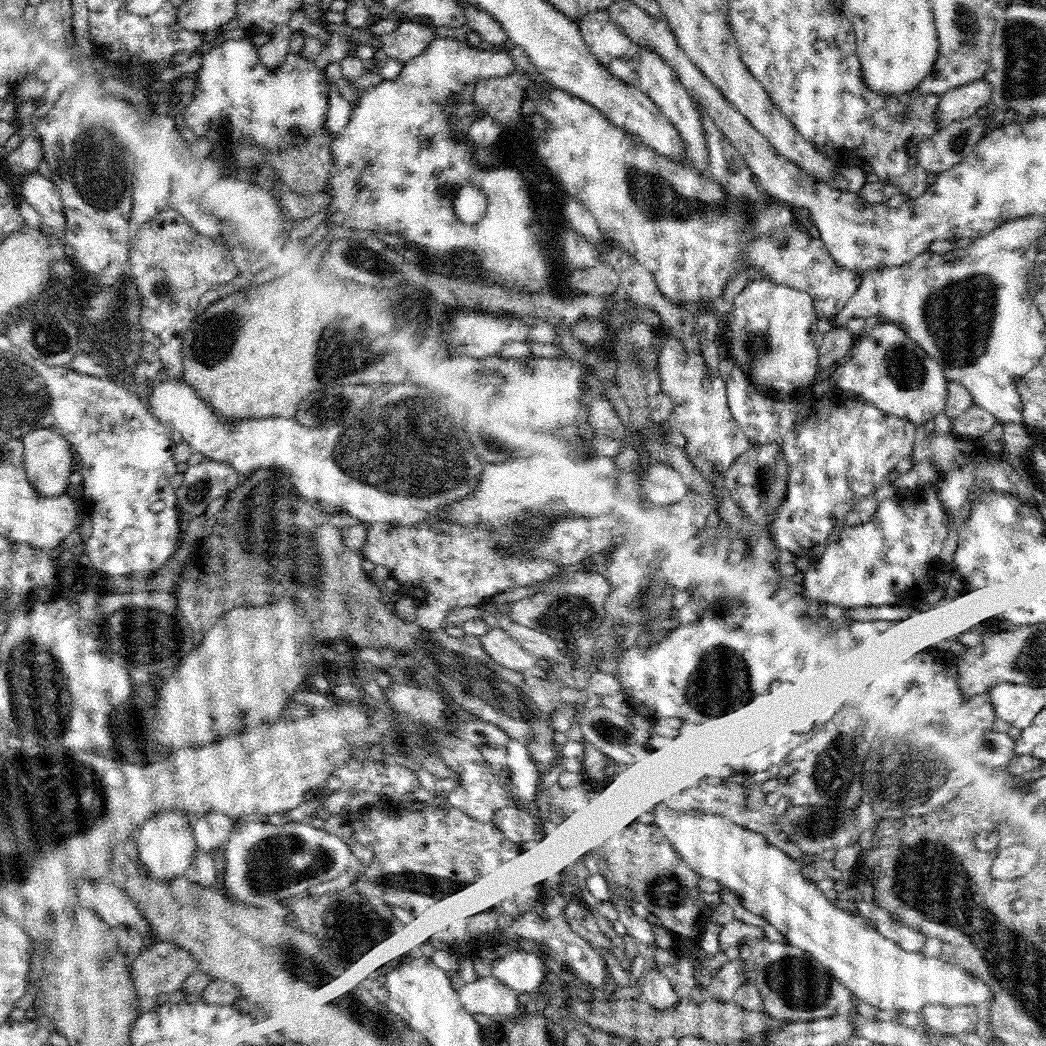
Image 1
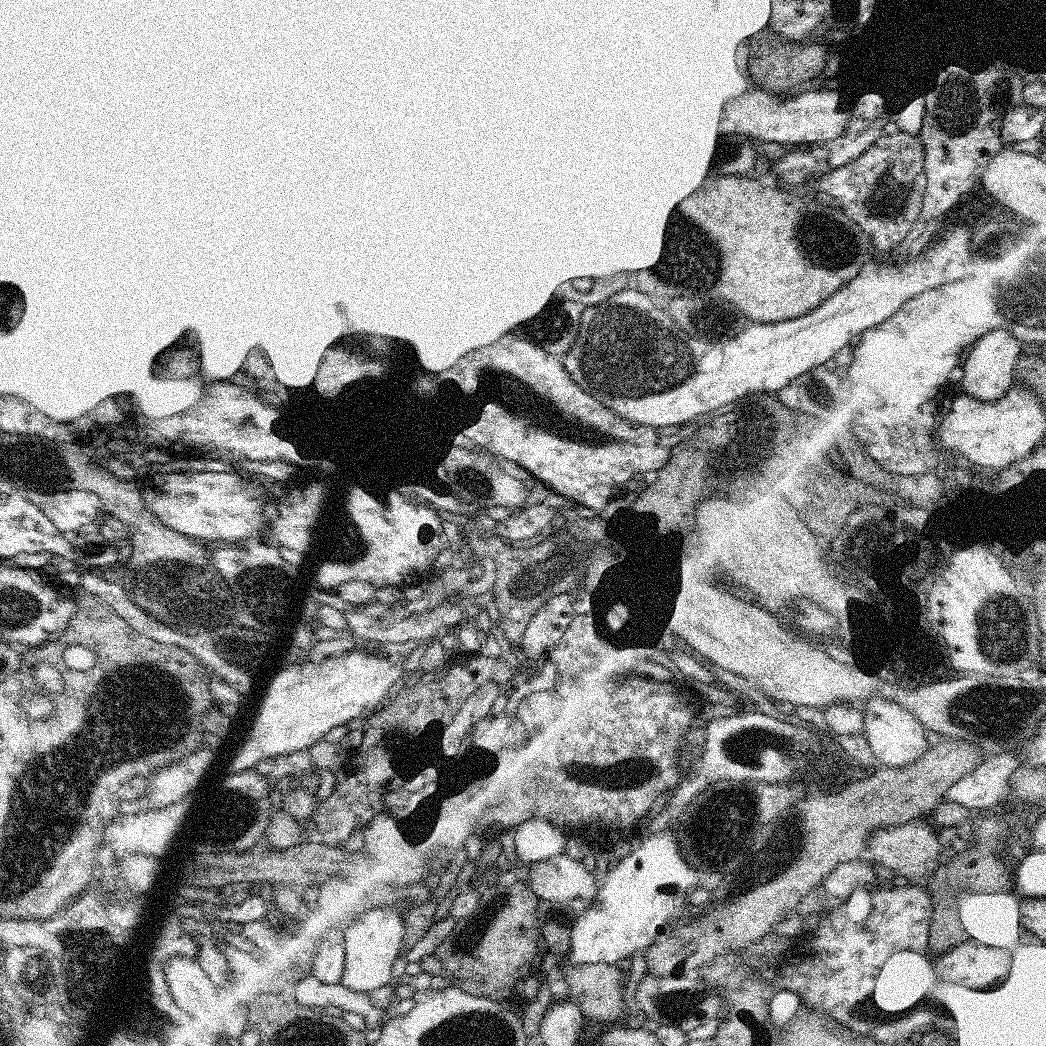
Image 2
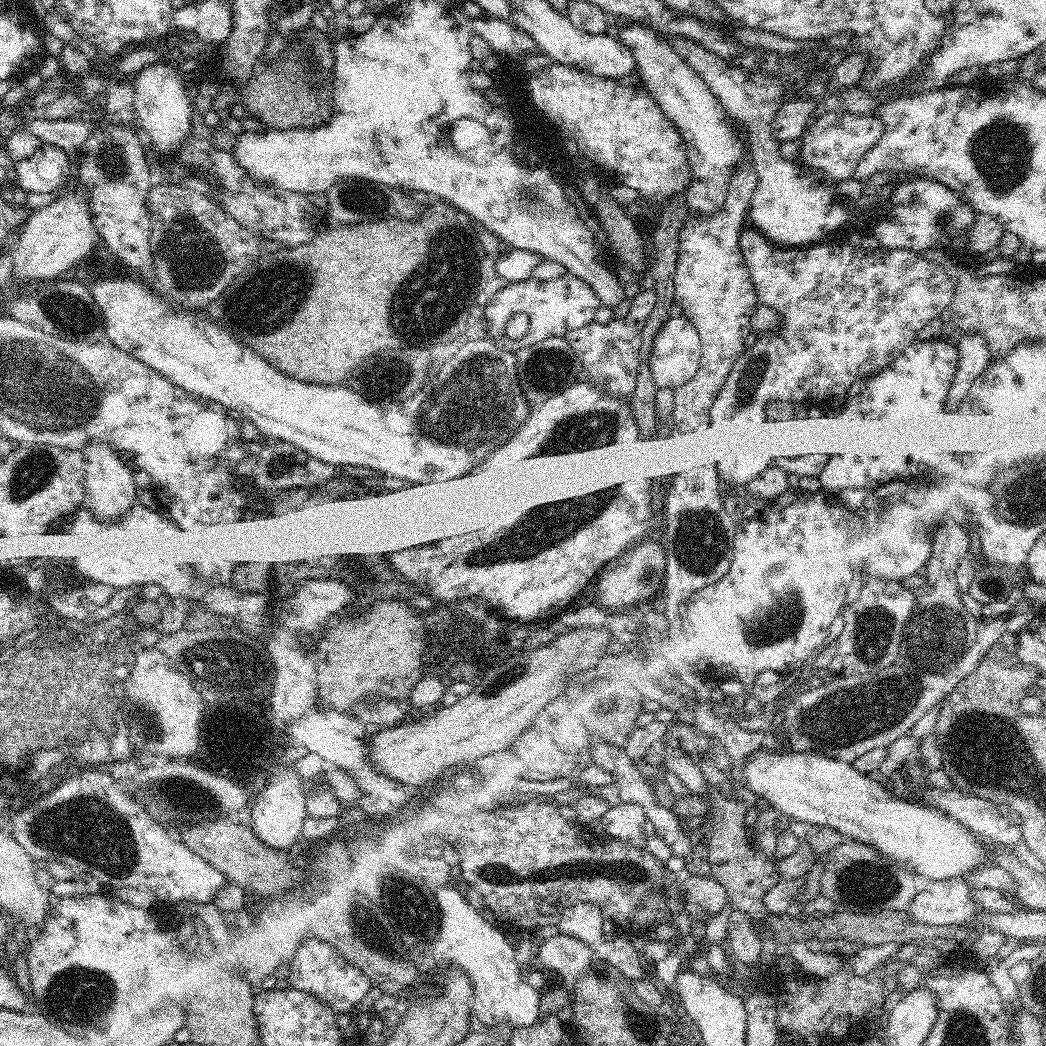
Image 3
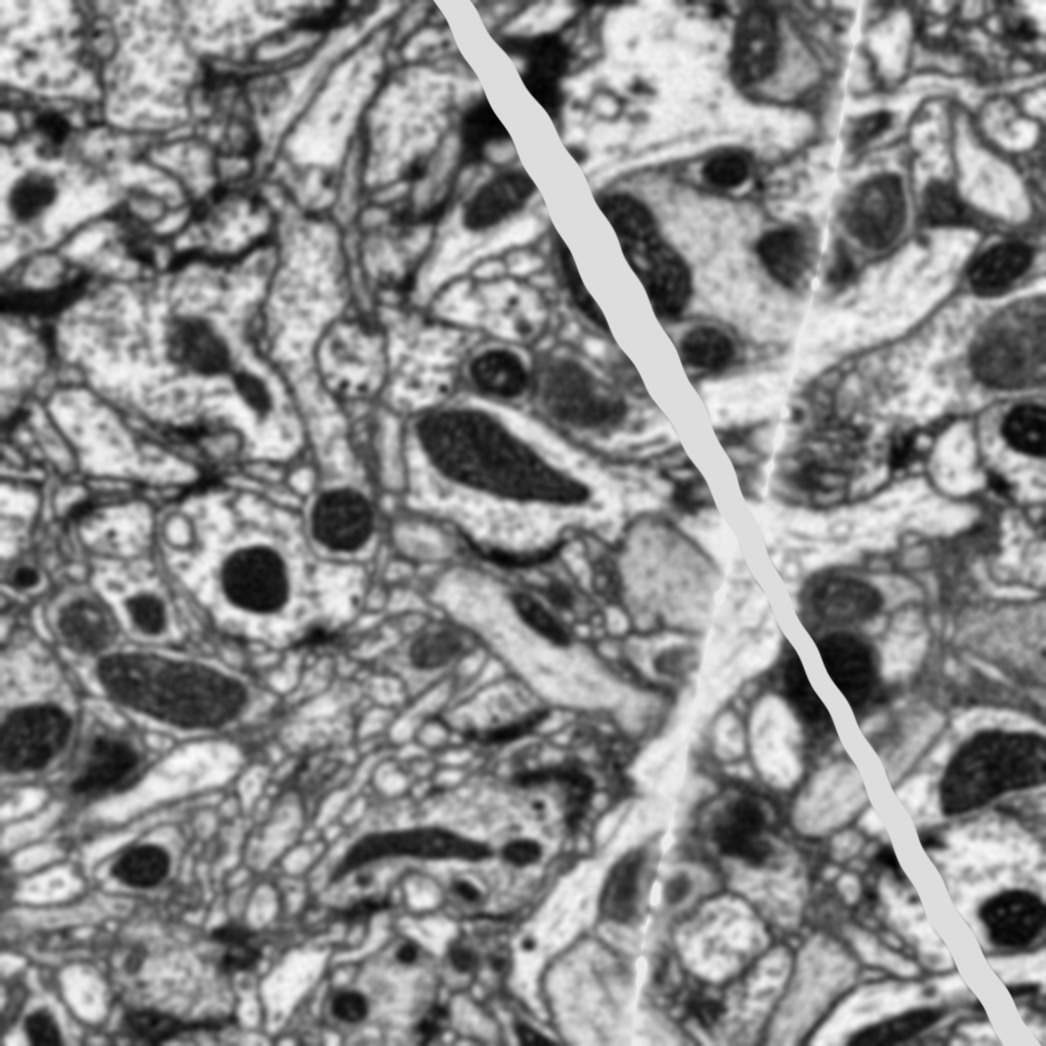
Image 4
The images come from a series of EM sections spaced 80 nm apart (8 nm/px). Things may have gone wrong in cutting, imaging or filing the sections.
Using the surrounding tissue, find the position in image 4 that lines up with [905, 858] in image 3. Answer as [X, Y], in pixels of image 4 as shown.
[107, 842]

